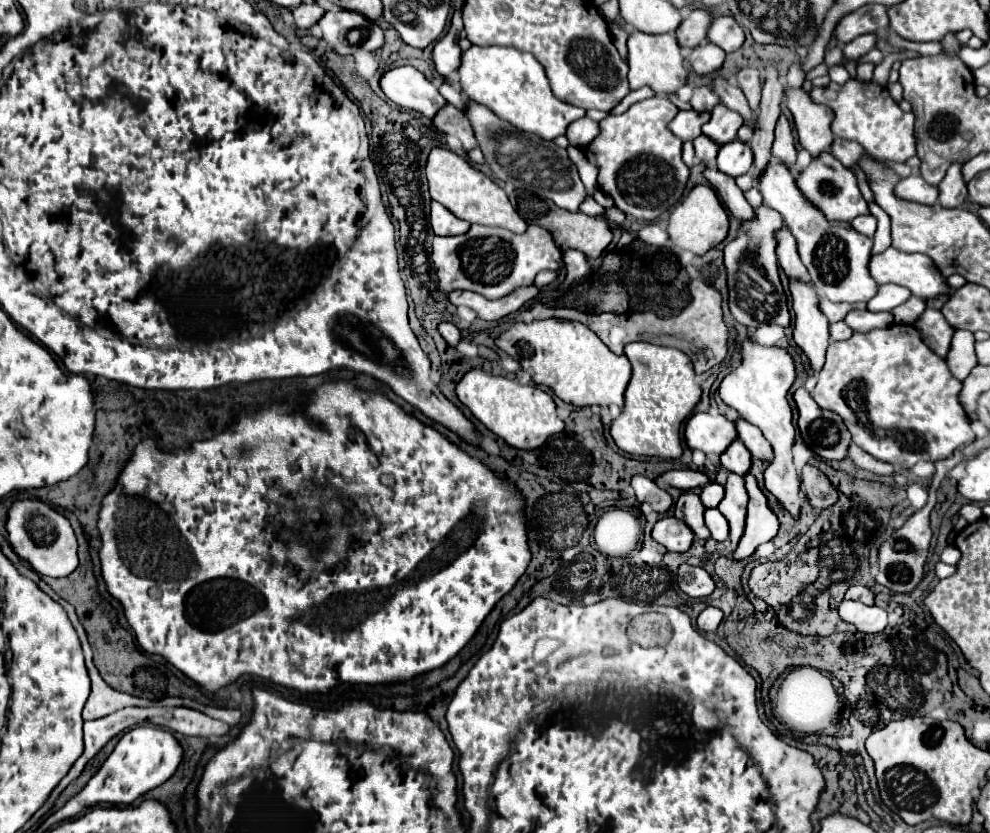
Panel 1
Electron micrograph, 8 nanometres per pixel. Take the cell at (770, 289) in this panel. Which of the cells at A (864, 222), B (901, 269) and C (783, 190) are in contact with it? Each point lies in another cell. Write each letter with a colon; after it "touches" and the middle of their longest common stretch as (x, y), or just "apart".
A: apart
B: apart
C: touches (776, 211)

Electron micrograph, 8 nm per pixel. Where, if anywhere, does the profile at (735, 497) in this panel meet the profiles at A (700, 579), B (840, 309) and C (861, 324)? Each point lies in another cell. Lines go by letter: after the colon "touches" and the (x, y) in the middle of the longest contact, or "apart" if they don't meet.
A: apart
B: apart
C: apart

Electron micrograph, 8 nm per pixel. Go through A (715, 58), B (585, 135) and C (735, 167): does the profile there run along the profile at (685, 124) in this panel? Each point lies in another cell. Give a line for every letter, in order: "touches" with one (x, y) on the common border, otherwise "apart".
A: apart
B: apart
C: apart

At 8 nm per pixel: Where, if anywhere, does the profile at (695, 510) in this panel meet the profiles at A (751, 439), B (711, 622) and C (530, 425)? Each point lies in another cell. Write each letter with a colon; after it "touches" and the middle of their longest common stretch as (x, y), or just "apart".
A: apart
B: apart
C: apart

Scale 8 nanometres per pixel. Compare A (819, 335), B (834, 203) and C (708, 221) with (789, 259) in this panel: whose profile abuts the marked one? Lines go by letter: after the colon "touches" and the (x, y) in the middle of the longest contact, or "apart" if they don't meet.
A: touches (800, 281)
B: apart
C: apart

